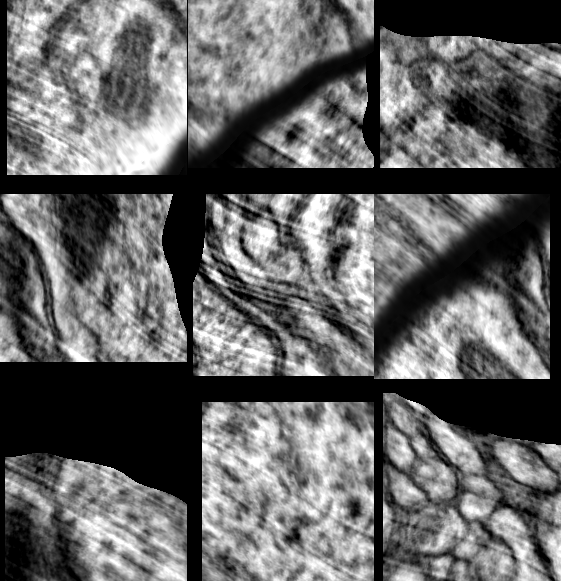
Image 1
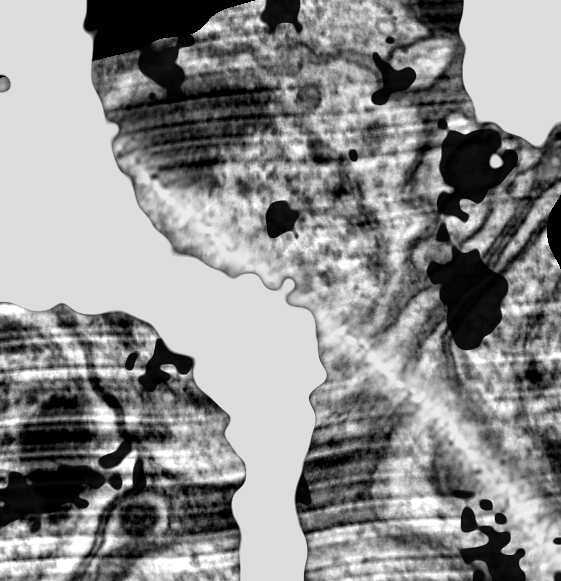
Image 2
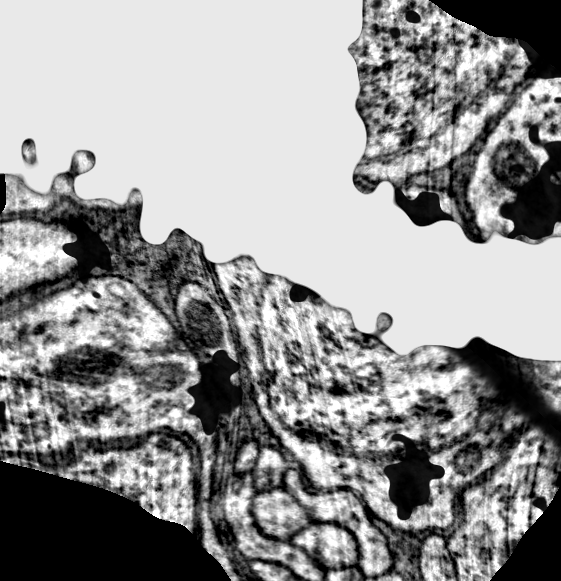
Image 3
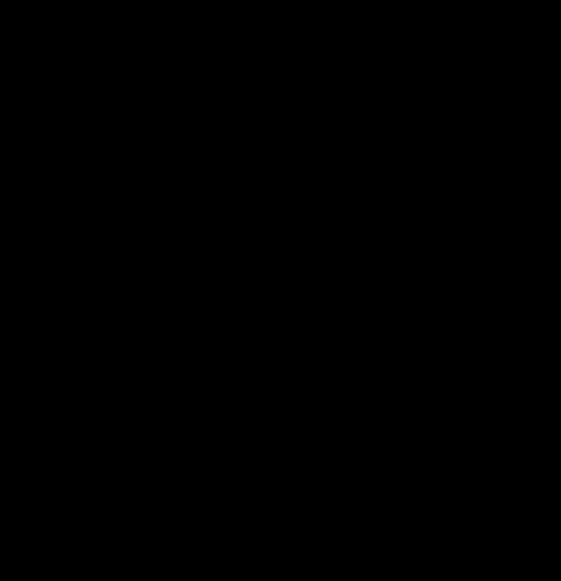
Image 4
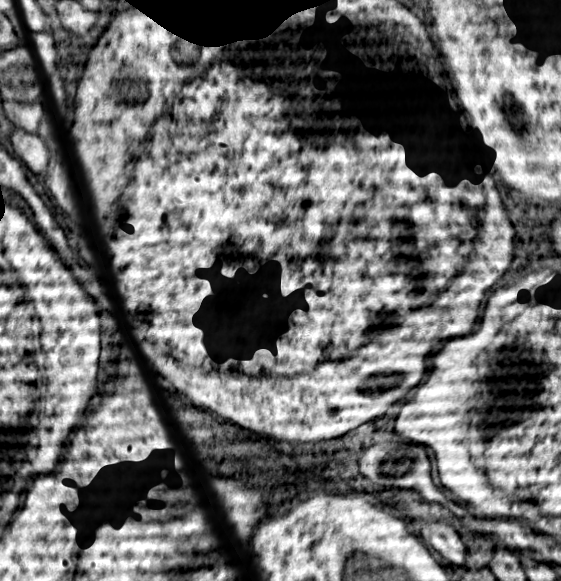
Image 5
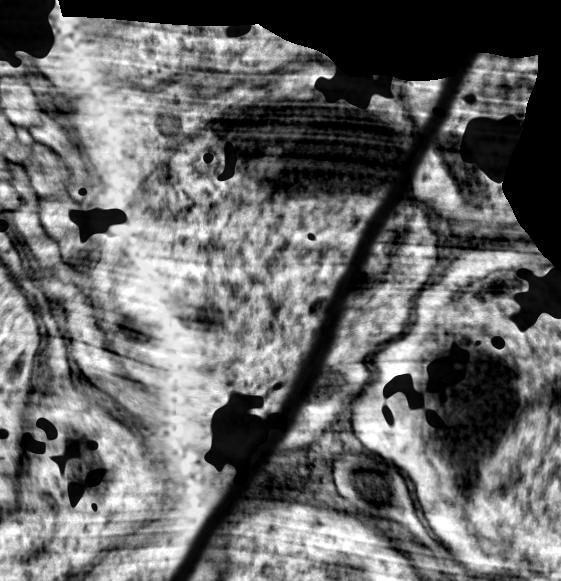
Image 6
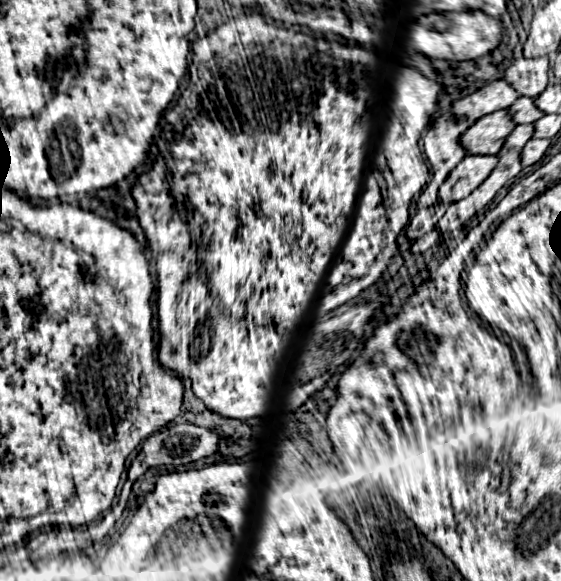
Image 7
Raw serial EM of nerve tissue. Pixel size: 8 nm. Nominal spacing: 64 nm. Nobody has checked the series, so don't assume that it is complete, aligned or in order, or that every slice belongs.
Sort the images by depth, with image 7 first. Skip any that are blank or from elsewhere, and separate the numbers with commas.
7, 3, 1, 2, 6, 5

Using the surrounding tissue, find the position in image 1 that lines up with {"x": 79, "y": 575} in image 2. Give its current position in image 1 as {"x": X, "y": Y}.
{"x": 62, "y": 351}

